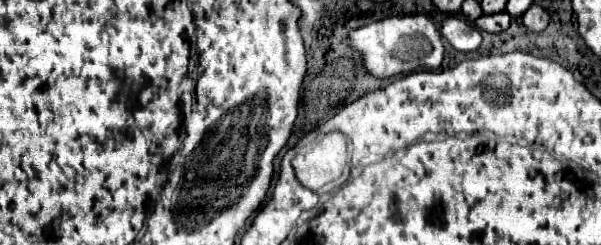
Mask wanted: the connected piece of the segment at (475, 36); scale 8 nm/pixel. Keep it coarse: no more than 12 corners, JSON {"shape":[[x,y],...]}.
{"shape":[[450,16],[442,34],[460,52],[482,42],[480,30]]}

